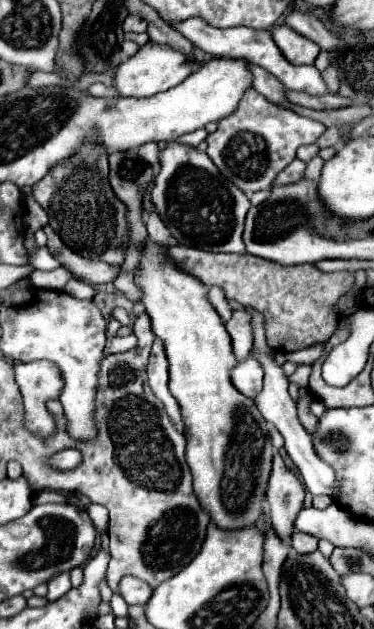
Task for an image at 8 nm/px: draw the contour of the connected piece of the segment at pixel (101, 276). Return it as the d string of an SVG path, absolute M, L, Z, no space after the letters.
M43 226L43 230L47 234L47 248L49 248L49 252L59 260L59 264L63 268L67 268L69 272L73 272L77 278L89 282L91 286L97 286L97 284L113 282L115 276L119 274L119 266L109 266L105 262L87 260L87 258L81 258L79 254L71 252L69 248L65 248L65 244L53 232L51 226Z

